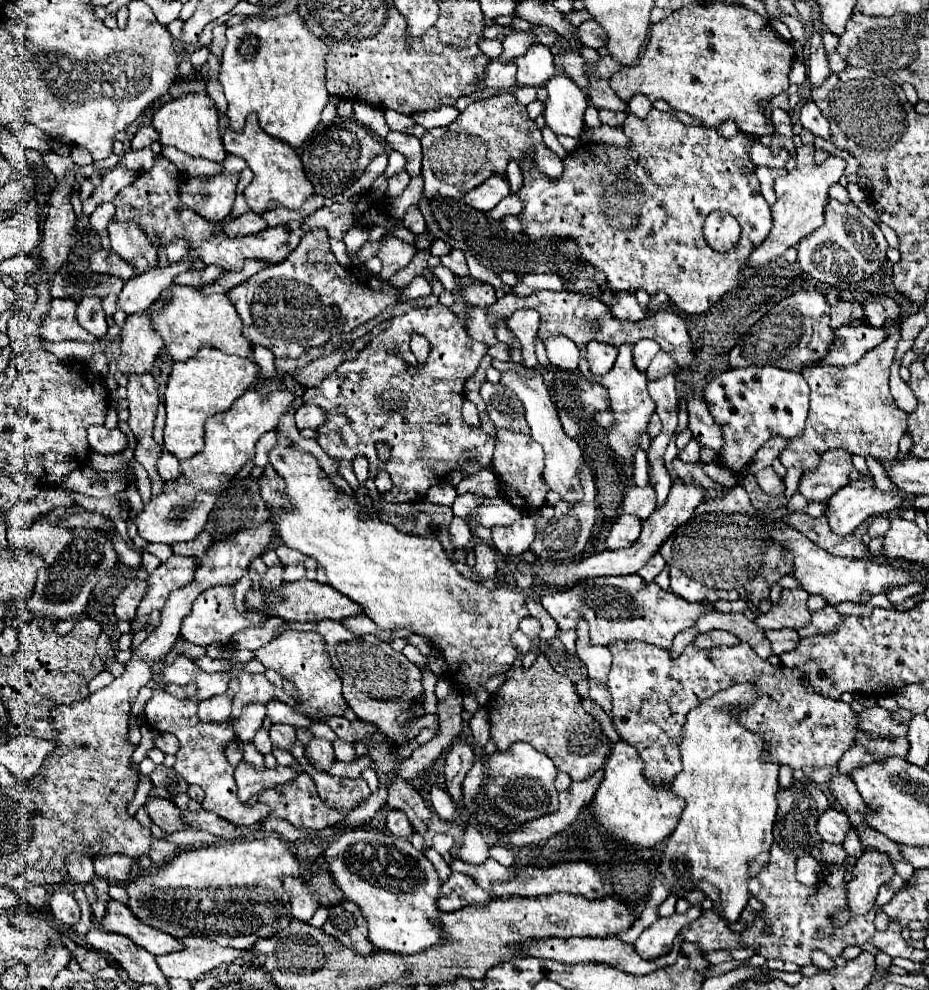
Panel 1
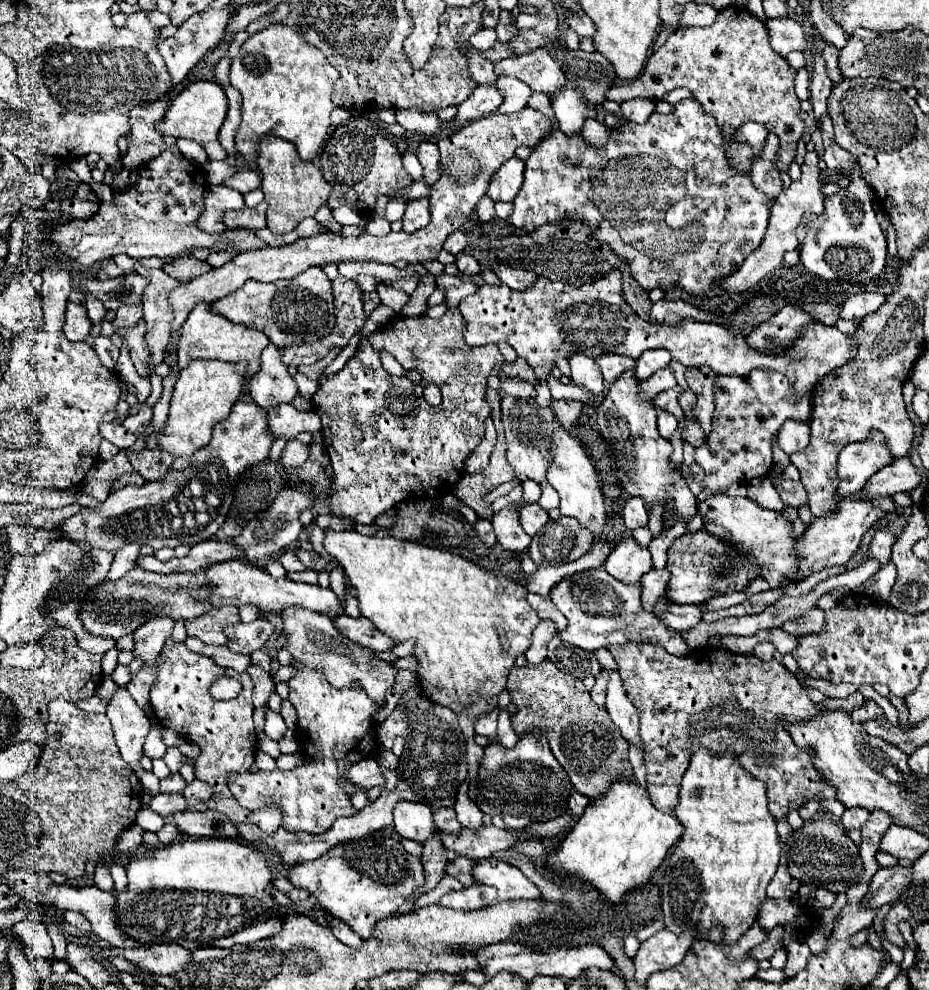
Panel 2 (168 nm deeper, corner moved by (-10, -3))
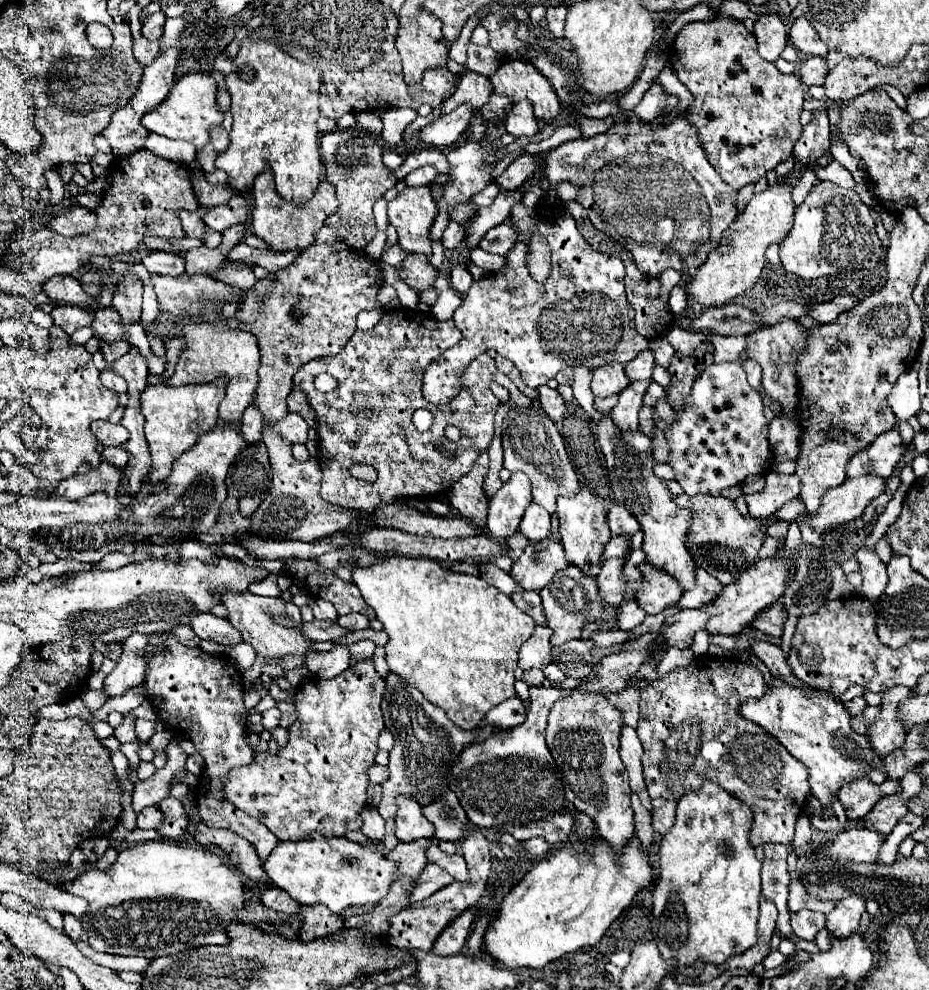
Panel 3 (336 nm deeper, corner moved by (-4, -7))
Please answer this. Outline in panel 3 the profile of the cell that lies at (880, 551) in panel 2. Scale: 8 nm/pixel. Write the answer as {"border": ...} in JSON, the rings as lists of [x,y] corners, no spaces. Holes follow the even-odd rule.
{"border":[[[860,547],[856,551],[856,559],[860,565],[860,575],[864,579],[858,593],[862,593],[870,601],[876,601],[888,583],[886,565],[880,561],[880,557],[876,555],[874,549],[866,549],[866,547]]]}

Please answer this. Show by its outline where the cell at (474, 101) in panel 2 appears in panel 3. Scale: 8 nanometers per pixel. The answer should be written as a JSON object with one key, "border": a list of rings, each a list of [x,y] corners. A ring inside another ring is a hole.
{"border":[[[464,103],[456,111],[452,111],[448,117],[444,115],[438,121],[426,125],[420,133],[420,139],[424,143],[434,143],[436,147],[448,147],[456,143],[460,135],[468,129],[472,115],[474,115],[474,109]]]}

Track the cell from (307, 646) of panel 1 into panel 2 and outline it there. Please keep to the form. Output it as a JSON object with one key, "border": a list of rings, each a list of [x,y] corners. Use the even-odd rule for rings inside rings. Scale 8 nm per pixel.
{"border":[[[296,661],[292,665],[298,669],[298,675],[288,681],[290,703],[298,713],[296,731],[308,765],[300,765],[292,771],[274,769],[236,773],[228,787],[236,801],[249,810],[276,805],[282,811],[282,827],[286,831],[318,835],[328,831],[338,817],[352,817],[356,813],[350,795],[338,783],[338,775],[344,775],[344,781],[348,781],[348,769],[352,763],[376,755],[378,741],[374,715],[382,709],[382,705],[372,701],[360,683],[334,689],[320,671],[312,671]]]}

